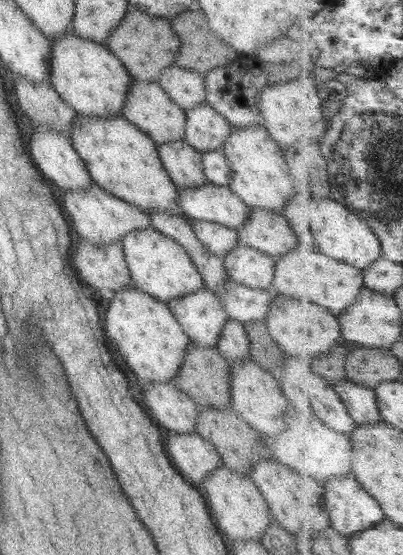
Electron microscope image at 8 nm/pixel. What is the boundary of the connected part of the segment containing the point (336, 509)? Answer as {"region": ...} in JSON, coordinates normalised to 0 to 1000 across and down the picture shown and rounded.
{"region":[[[876,854],[824,861],[809,872],[804,914],[821,933],[821,951],[868,971],[883,959],[928,951],[958,935],[950,914]]]}

